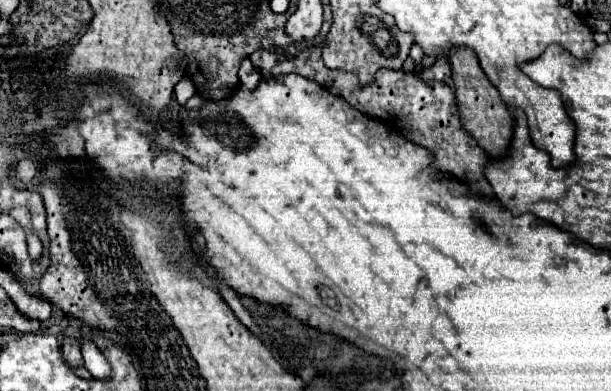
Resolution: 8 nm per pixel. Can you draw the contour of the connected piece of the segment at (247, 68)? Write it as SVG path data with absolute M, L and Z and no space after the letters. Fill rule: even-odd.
M246 58L240 66L240 82L248 88L248 90L254 90L258 88L260 84L260 70Z

